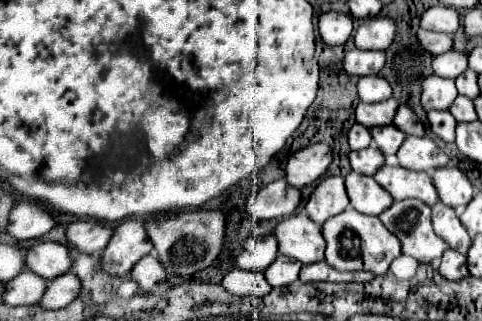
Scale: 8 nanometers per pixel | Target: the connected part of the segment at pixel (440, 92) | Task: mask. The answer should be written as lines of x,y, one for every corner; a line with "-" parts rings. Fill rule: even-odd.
426,76
422,80
422,108
426,112
448,110
456,96
458,90
454,86
454,80
446,80
438,76

